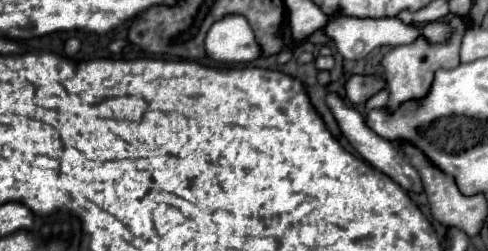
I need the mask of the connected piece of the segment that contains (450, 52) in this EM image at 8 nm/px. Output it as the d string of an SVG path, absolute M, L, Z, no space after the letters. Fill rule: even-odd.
M452 16L450 18L450 24L456 32L456 36L452 36L450 44L428 44L424 42L422 38L412 42L412 44L404 44L404 46L396 46L392 48L382 64L384 64L384 74L386 74L386 80L388 80L388 90L390 90L390 102L388 102L388 108L396 108L396 104L402 104L404 100L412 100L412 98L420 98L420 96L426 96L430 84L432 84L432 76L436 70L440 68L456 68L460 64L460 58L458 58L458 50L460 50L460 42L462 42L462 36L466 32L466 24L460 16Z

